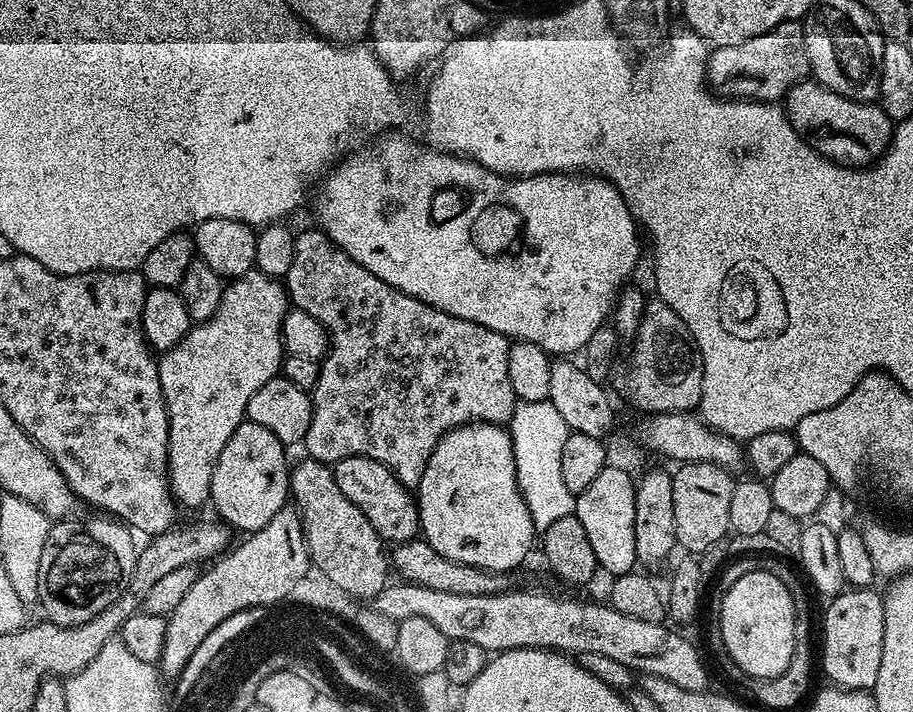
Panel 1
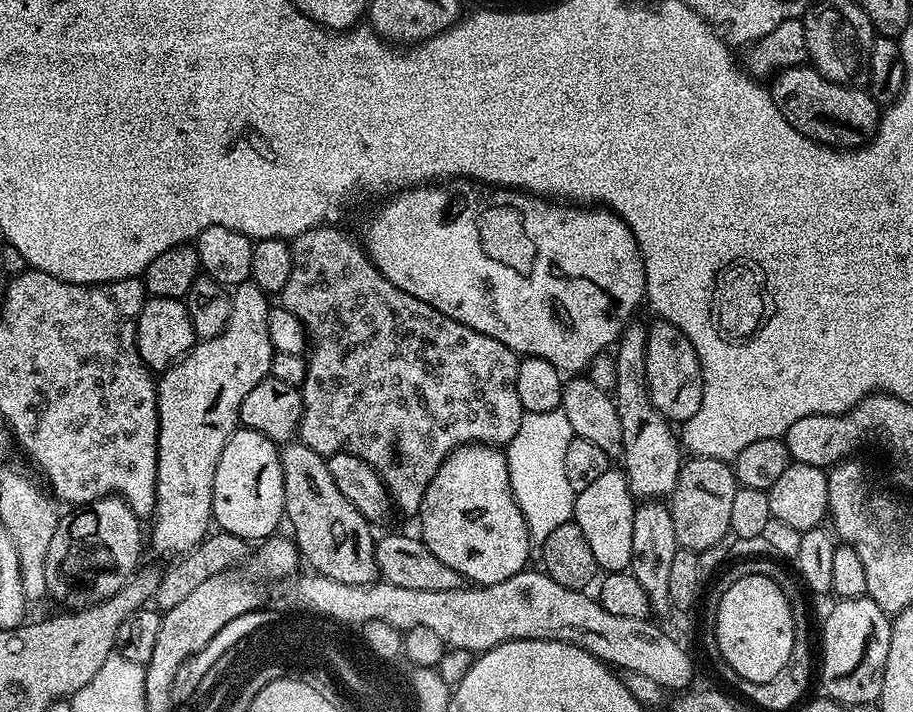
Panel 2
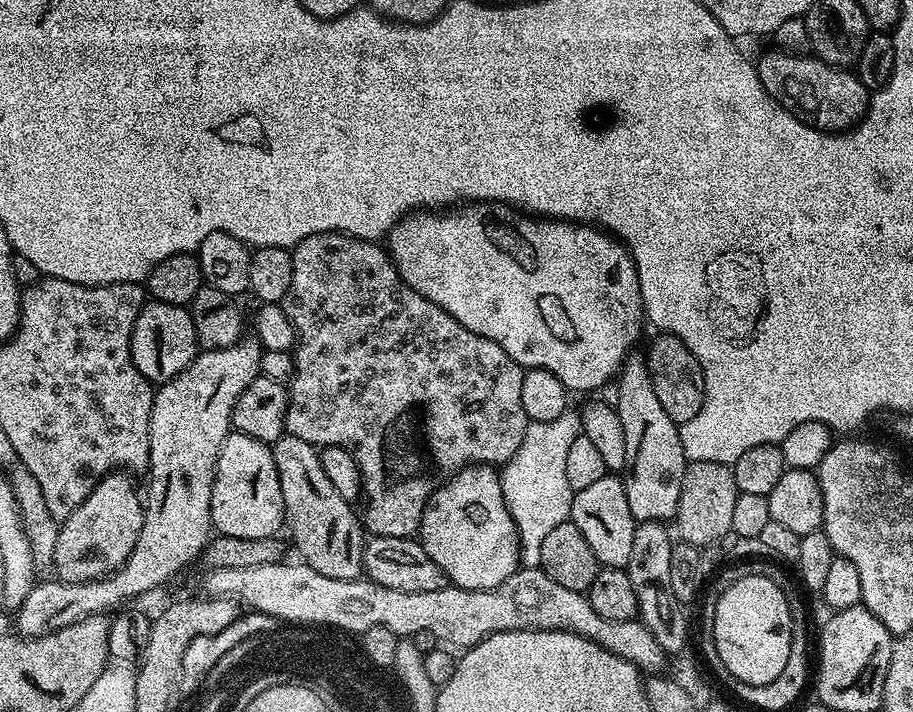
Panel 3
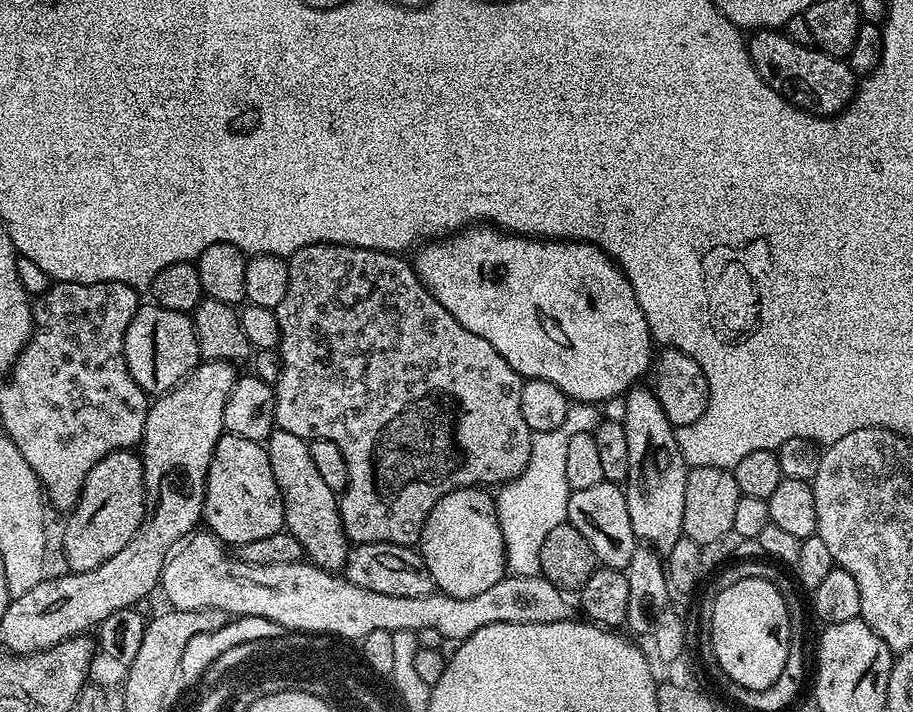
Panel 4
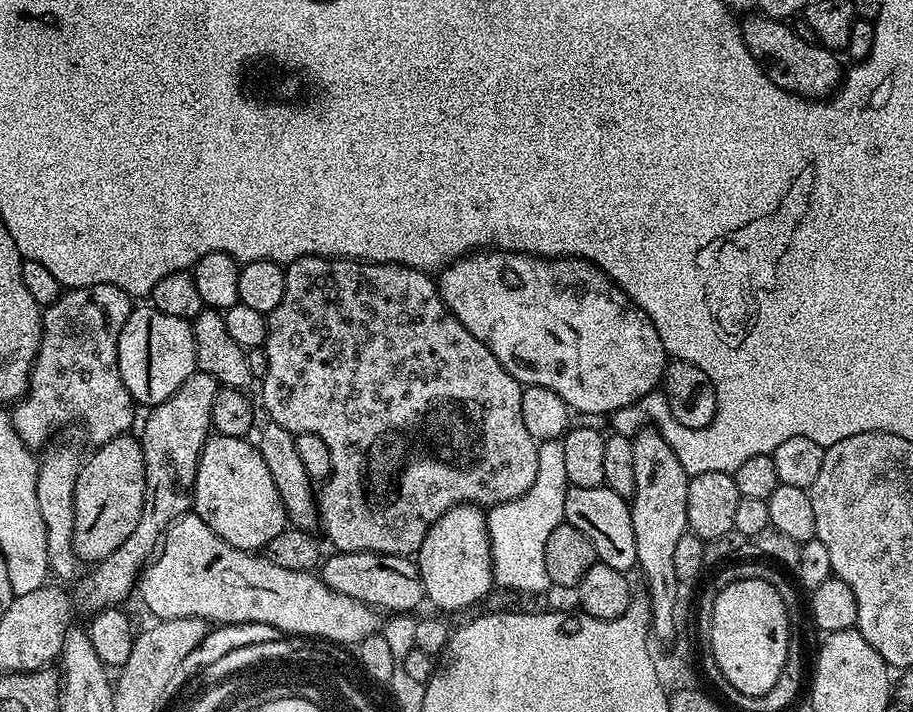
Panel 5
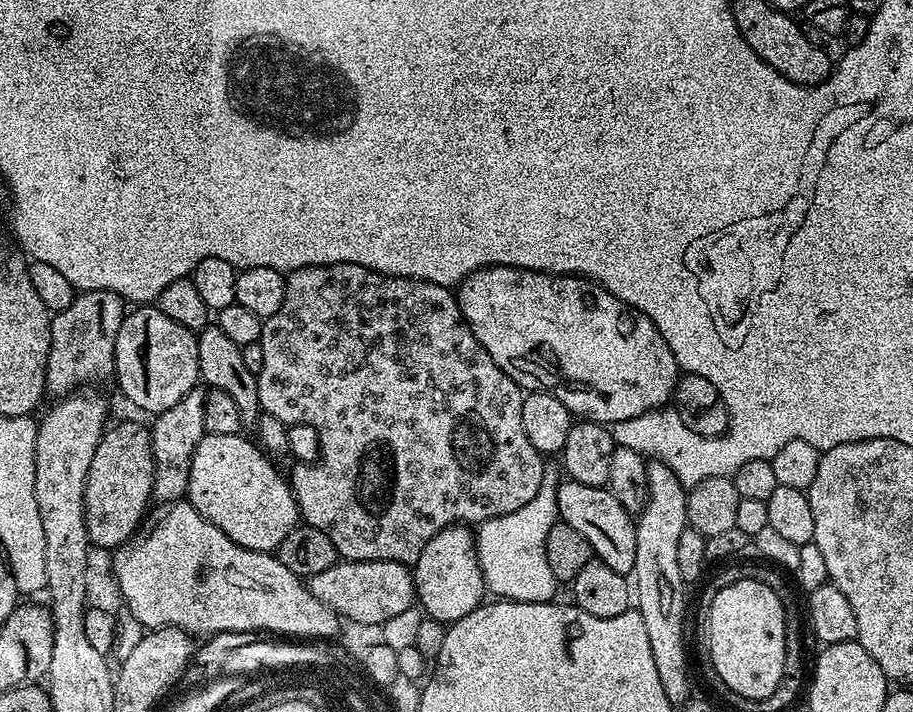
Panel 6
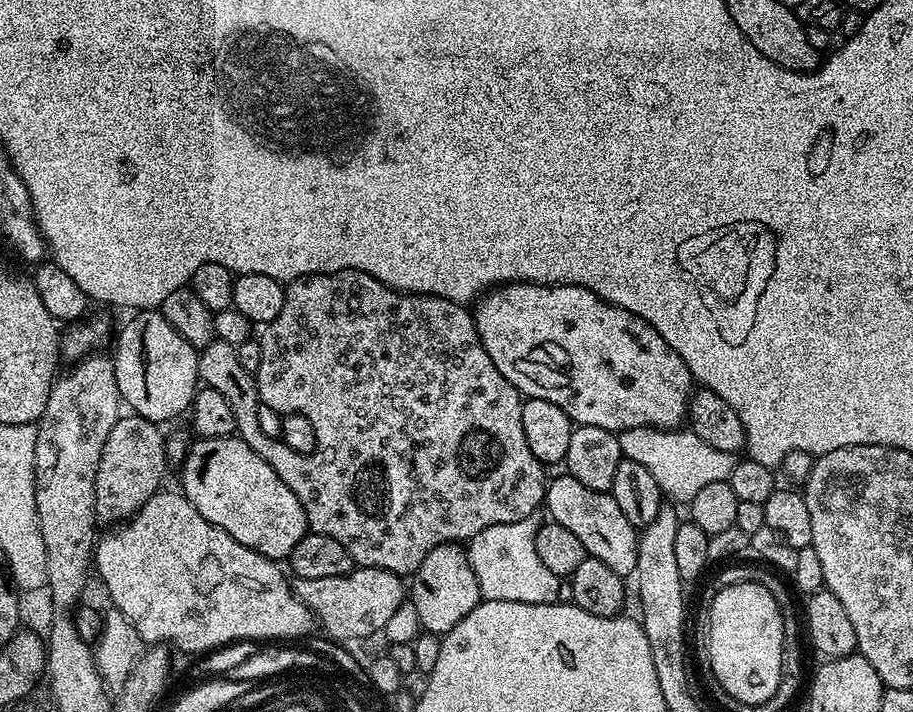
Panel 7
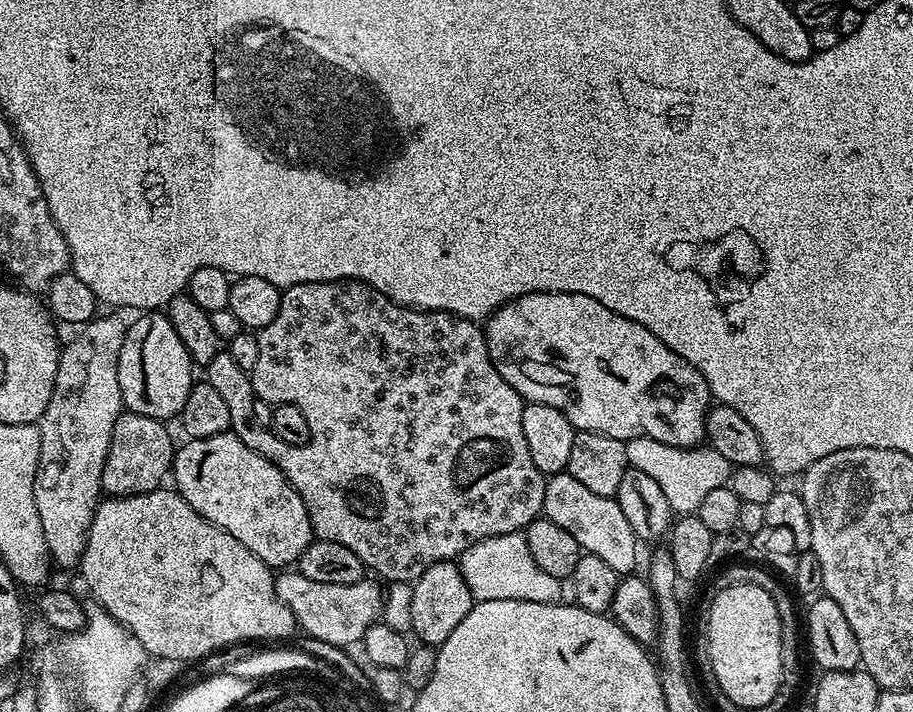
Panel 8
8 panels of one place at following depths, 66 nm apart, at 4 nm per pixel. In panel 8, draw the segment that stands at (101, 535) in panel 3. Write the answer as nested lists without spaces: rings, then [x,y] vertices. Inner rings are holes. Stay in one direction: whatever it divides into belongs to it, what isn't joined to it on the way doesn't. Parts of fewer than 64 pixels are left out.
[[[127,410],[120,413],[118,422],[114,422],[110,450],[102,466],[102,489],[109,497],[141,496],[165,483],[164,475],[171,473],[174,459],[174,443],[168,427],[165,421],[146,414]]]

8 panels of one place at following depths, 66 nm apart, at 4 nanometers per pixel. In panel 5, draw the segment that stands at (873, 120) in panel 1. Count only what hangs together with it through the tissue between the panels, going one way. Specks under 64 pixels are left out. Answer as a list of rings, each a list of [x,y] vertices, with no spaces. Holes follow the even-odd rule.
[[[752,14],[741,23],[740,29],[742,30],[742,38],[746,42],[746,50],[750,50],[750,54],[756,59],[760,69],[768,75],[770,82],[774,82],[774,86],[806,100],[823,100],[831,97],[840,87],[842,67],[840,68],[839,62],[836,61],[837,53],[825,48],[819,42],[798,38],[795,27],[791,23],[780,18]]]

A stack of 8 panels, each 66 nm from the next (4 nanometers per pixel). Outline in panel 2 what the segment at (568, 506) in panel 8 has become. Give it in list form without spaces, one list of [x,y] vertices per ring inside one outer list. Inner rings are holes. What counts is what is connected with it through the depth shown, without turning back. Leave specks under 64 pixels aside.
[[[609,470],[591,486],[586,486],[586,490],[575,493],[574,523],[580,527],[582,534],[586,534],[586,542],[590,542],[590,550],[594,550],[596,563],[605,573],[621,571],[619,560],[628,562],[631,558],[633,504],[634,497],[628,488],[628,478],[620,470]]]

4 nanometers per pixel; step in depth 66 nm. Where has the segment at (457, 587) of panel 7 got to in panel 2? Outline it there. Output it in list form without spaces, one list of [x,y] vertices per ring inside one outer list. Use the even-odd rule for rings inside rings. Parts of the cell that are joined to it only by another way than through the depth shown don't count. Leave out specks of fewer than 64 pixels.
[[[473,444],[468,447],[457,448],[446,460],[446,473],[452,480],[470,479],[484,480],[480,492],[436,492],[429,490],[422,498],[422,506],[418,513],[420,520],[419,539],[424,545],[450,570],[454,570],[465,581],[476,586],[489,585],[506,581],[511,576],[525,571],[528,560],[528,548],[530,541],[528,538],[528,527],[522,518],[522,510],[512,497],[512,487],[508,481],[508,462],[505,453],[499,447],[487,444]]]

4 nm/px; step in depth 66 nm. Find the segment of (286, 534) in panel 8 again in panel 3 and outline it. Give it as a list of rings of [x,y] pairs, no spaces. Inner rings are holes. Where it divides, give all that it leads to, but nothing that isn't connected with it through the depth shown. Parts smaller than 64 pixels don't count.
[[[229,431],[218,454],[212,483],[210,514],[212,528],[222,536],[270,538],[280,532],[285,523],[282,489],[274,464],[274,454],[269,445],[241,432]]]

